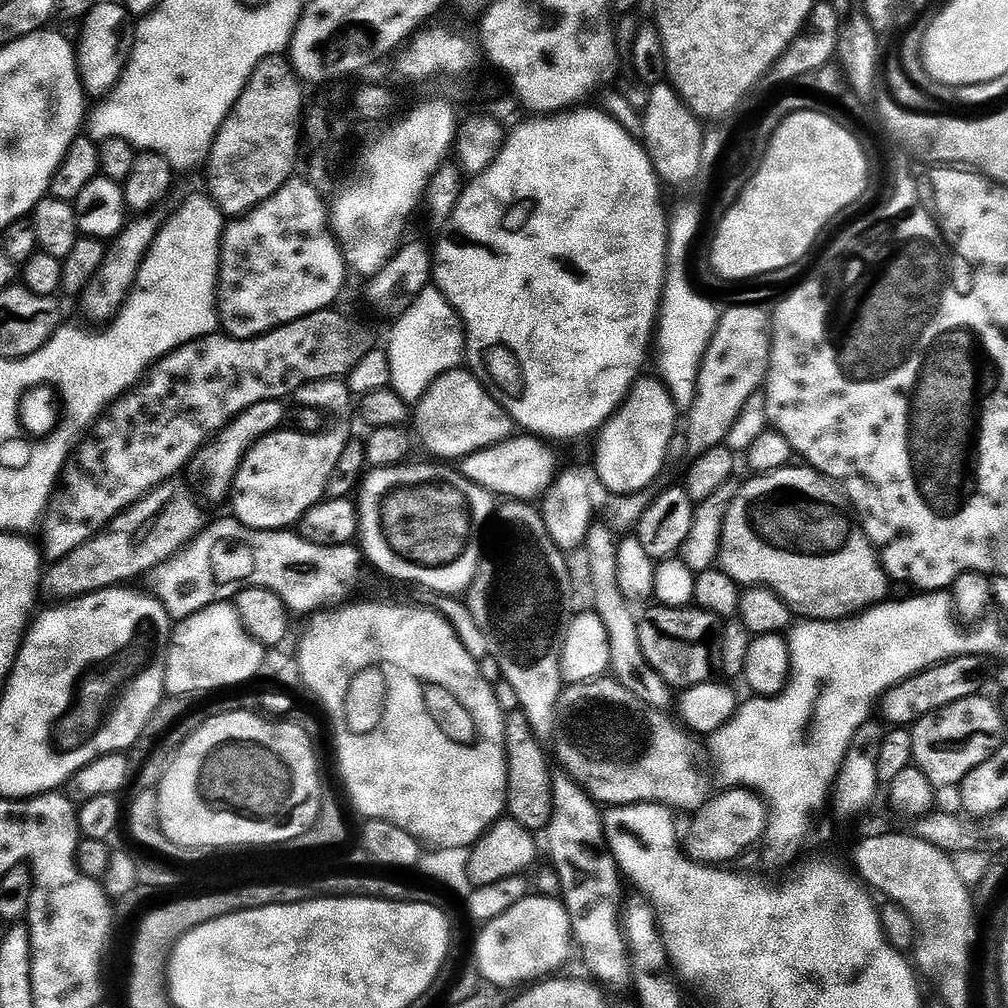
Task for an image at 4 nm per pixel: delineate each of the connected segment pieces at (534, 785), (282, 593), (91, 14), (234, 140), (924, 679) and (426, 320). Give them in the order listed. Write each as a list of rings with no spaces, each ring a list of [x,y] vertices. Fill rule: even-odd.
[[[513,712],[504,722],[504,745],[508,759],[508,802],[506,812],[511,819],[517,820],[523,828],[529,828],[534,834],[545,831],[552,817],[552,778],[553,771],[548,770],[548,758],[544,754],[545,747],[535,738],[530,722],[523,712]]]
[[[235,518],[227,519],[218,520],[214,524],[209,523],[183,552],[168,560],[167,563],[152,569],[151,595],[167,608],[173,621],[179,622],[190,618],[211,604],[235,601],[237,594],[247,588],[274,590],[274,594],[282,598],[282,602],[292,614],[296,612],[311,614],[323,609],[331,602],[341,601],[338,599],[342,596],[351,594],[352,587],[360,576],[360,564],[362,565],[362,552],[359,547],[343,544],[327,548],[304,539],[292,530],[267,532],[257,528],[247,528],[242,521]]]
[[[96,3],[84,17],[80,28],[80,44],[75,45],[76,67],[80,69],[80,83],[89,97],[104,98],[116,87],[124,74],[130,55],[130,17],[123,3]]]
[[[283,55],[268,56],[258,67],[256,67],[256,69],[254,69],[254,71],[252,71],[252,76],[249,78],[248,84],[242,90],[242,94],[236,100],[236,104],[232,107],[228,117],[224,119],[224,125],[222,125],[220,131],[217,132],[216,138],[212,141],[210,149],[206,154],[206,160],[208,156],[208,189],[206,189],[206,192],[212,203],[224,213],[225,217],[241,218],[247,215],[274,195],[287,180],[292,179],[294,173],[297,171],[296,155],[298,155],[299,152],[302,152],[302,117],[306,111],[306,103],[304,104],[304,96],[300,93],[300,88],[302,89],[301,83],[293,72],[291,63],[289,63]]]
[[[983,655],[955,656],[953,660],[946,660],[942,664],[935,664],[932,668],[927,668],[925,672],[919,672],[909,680],[904,680],[901,684],[896,684],[891,691],[884,694],[882,698],[882,708],[884,704],[883,719],[892,726],[911,726],[917,720],[921,720],[926,714],[942,710],[962,698],[970,698],[981,691],[984,679],[988,676],[989,661]]]
[[[429,286],[421,290],[412,303],[395,317],[392,337],[386,343],[390,358],[391,389],[403,400],[415,402],[426,394],[426,390],[439,376],[457,371],[466,360],[466,337],[464,323],[450,306],[440,289]]]

